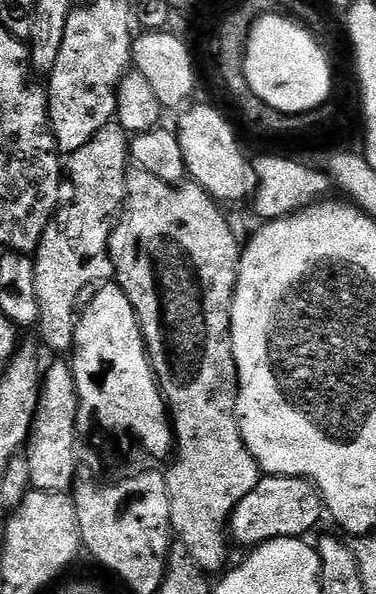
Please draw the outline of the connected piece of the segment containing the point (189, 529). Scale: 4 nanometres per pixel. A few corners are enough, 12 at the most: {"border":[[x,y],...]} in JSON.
{"border":[[135,167],[110,257],[166,399],[177,543],[227,567],[242,257],[219,201]]}

